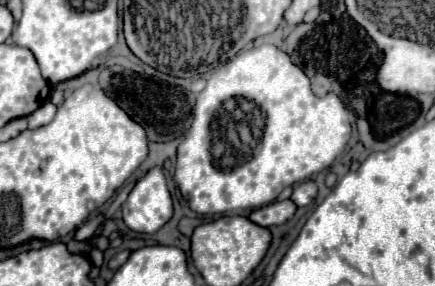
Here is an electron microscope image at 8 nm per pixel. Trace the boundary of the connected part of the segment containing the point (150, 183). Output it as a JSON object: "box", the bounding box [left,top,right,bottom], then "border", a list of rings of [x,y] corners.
{"box":[122,168,173,234],"border":[[[152,168],[142,180],[136,182],[132,192],[128,194],[128,200],[122,204],[122,214],[124,214],[124,224],[130,230],[144,232],[144,234],[156,232],[172,218],[173,201],[168,186],[166,186],[166,176],[162,174],[160,168]]]}

